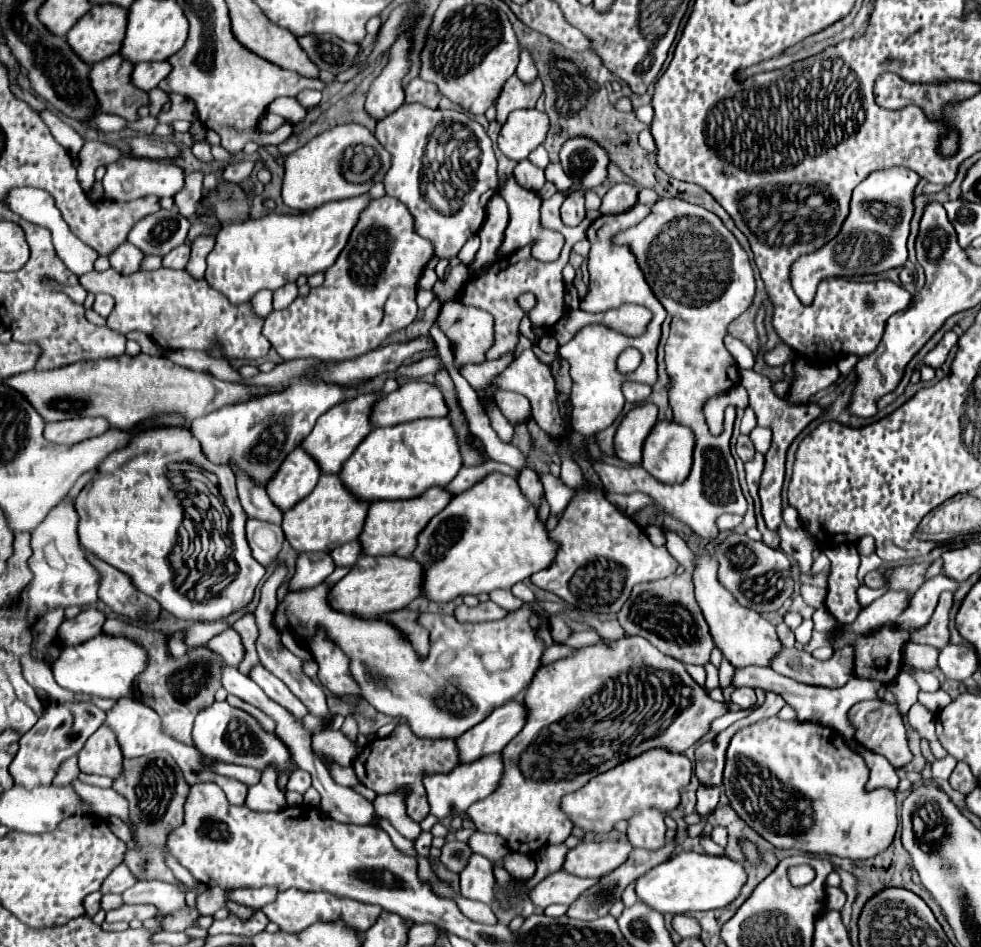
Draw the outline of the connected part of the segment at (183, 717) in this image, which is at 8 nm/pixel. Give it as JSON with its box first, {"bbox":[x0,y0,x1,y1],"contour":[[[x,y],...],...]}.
{"bbox":[102,619,222,745],"contour":[[[106,619],[106,623],[102,625],[102,633],[112,635],[112,637],[114,635],[128,637],[128,639],[136,641],[138,645],[142,645],[142,649],[146,649],[148,665],[134,679],[134,685],[132,685],[134,695],[142,705],[146,705],[158,713],[164,733],[176,737],[178,741],[182,741],[186,745],[194,745],[192,743],[192,723],[194,723],[198,709],[206,709],[206,705],[210,705],[214,701],[214,693],[220,689],[222,659],[204,647],[198,647],[196,651],[190,651],[180,659],[172,659],[168,655],[166,637],[162,633],[132,627],[120,619]]]}

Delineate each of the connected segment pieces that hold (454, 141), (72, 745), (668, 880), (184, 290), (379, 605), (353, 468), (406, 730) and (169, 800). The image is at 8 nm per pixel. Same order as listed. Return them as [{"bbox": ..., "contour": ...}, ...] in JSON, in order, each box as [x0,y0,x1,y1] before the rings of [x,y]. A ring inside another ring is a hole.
[{"bbox":[374,103,498,259],"contour":[[[402,103],[402,107],[376,123],[374,133],[378,141],[382,141],[382,145],[392,153],[392,167],[386,175],[386,181],[383,181],[386,194],[400,199],[408,207],[416,221],[416,233],[434,243],[434,253],[438,257],[450,259],[458,255],[462,245],[480,231],[486,219],[486,205],[498,191],[496,157],[484,127],[460,111],[442,111],[418,103]]]},{"bbox":[10,701,106,787],"contour":[[[56,701],[44,707],[44,715],[20,739],[20,749],[10,765],[14,783],[24,785],[24,787],[36,787],[42,783],[50,783],[56,777],[58,767],[72,755],[80,753],[88,737],[104,723],[104,719],[106,719],[104,711],[98,709],[94,703],[86,703],[86,701],[76,701],[76,703]]]},{"bbox":[634,851,746,913],"contour":[[[682,851],[678,855],[672,855],[668,861],[656,865],[650,869],[650,873],[644,873],[634,881],[634,891],[638,901],[650,905],[658,913],[692,913],[692,911],[708,911],[708,909],[720,909],[726,907],[730,901],[734,901],[740,893],[740,887],[746,881],[744,867],[740,863],[730,861],[728,857],[716,857],[706,853],[694,853],[694,851]]]},{"bbox":[80,267,270,359],"contour":[[[112,267],[104,273],[98,273],[98,271],[90,271],[90,273],[84,273],[80,277],[80,283],[86,291],[92,291],[92,293],[108,293],[114,297],[116,305],[112,309],[112,313],[108,315],[108,325],[110,329],[116,329],[120,333],[128,333],[128,331],[144,331],[150,339],[154,339],[162,349],[208,349],[212,341],[218,341],[222,343],[222,353],[226,359],[262,359],[266,357],[268,349],[270,349],[270,343],[262,337],[260,329],[262,329],[262,319],[258,319],[254,315],[254,311],[250,309],[250,303],[246,305],[230,305],[230,301],[214,291],[212,287],[208,287],[208,283],[204,279],[200,281],[194,281],[186,271],[176,271],[176,269],[166,269],[166,267],[160,267],[156,271],[138,271],[134,275],[120,275],[118,271],[114,271]]]},{"bbox":[328,555,422,619],"contour":[[[360,555],[356,565],[328,591],[328,605],[344,615],[358,613],[362,619],[378,619],[382,613],[404,609],[422,595],[422,565],[404,557],[368,557]]]},{"bbox":[340,417,462,503],"contour":[[[446,417],[418,419],[396,427],[370,431],[354,449],[340,471],[340,481],[358,501],[374,503],[384,499],[412,499],[430,487],[446,487],[462,465],[456,433]]]},{"bbox":[352,723,458,823],"contour":[[[398,723],[396,729],[384,739],[372,739],[352,763],[360,783],[372,789],[374,793],[390,793],[402,785],[410,787],[406,807],[408,815],[416,823],[420,823],[428,815],[426,789],[422,785],[422,779],[434,773],[450,773],[456,765],[458,765],[458,751],[454,739],[420,739],[414,733],[410,733],[410,725],[406,723]]]},{"bbox":[114,753,188,891],"contour":[[[154,753],[146,757],[126,759],[122,773],[114,779],[114,791],[118,791],[128,801],[128,815],[132,823],[132,841],[136,843],[136,849],[126,849],[124,853],[124,865],[134,873],[138,881],[166,881],[172,885],[178,885],[188,891],[186,885],[182,885],[172,869],[166,865],[164,859],[164,847],[166,837],[182,823],[184,817],[184,801],[188,795],[188,783],[182,777],[182,771],[174,763],[174,759],[168,753]]]}]

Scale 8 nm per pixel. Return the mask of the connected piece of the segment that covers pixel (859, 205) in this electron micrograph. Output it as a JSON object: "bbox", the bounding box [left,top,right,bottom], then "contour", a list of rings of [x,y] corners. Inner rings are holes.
{"bbox":[794,167,918,303],"contour":[[[890,167],[890,169],[882,169],[882,171],[874,171],[870,173],[852,193],[852,201],[850,201],[850,213],[846,217],[846,221],[842,223],[840,233],[828,241],[824,247],[820,247],[814,253],[806,253],[802,257],[798,257],[794,261],[794,293],[802,303],[812,303],[816,287],[822,279],[826,277],[856,277],[856,275],[866,275],[866,273],[882,273],[888,271],[892,267],[902,267],[908,259],[908,251],[906,251],[906,239],[910,233],[910,219],[912,219],[912,195],[914,195],[914,187],[918,183],[918,175],[910,169],[904,167]]]}

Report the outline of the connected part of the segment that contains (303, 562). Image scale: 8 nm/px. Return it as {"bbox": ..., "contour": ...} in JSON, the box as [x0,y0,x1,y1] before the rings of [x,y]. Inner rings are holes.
{"bbox":[288,553,334,591],"contour":[[[302,553],[296,561],[296,571],[288,581],[288,589],[300,591],[320,585],[334,571],[330,553]]]}

